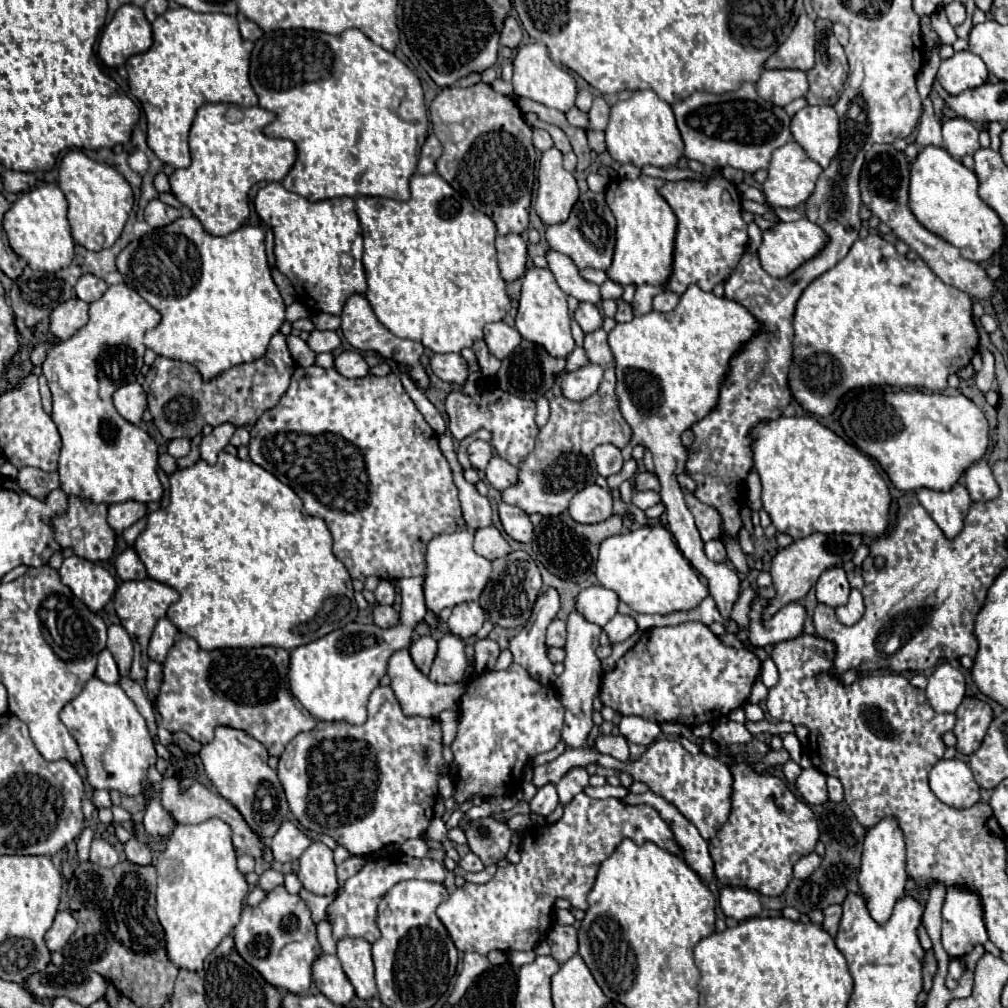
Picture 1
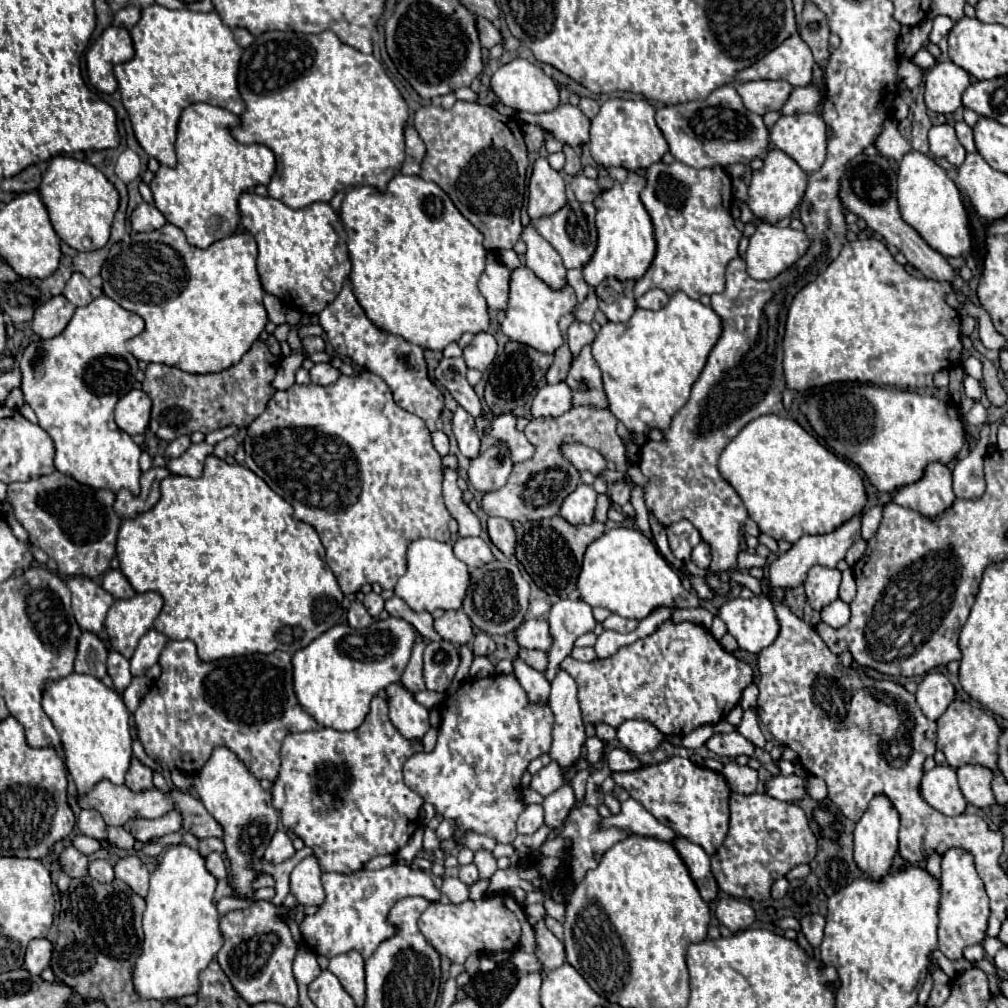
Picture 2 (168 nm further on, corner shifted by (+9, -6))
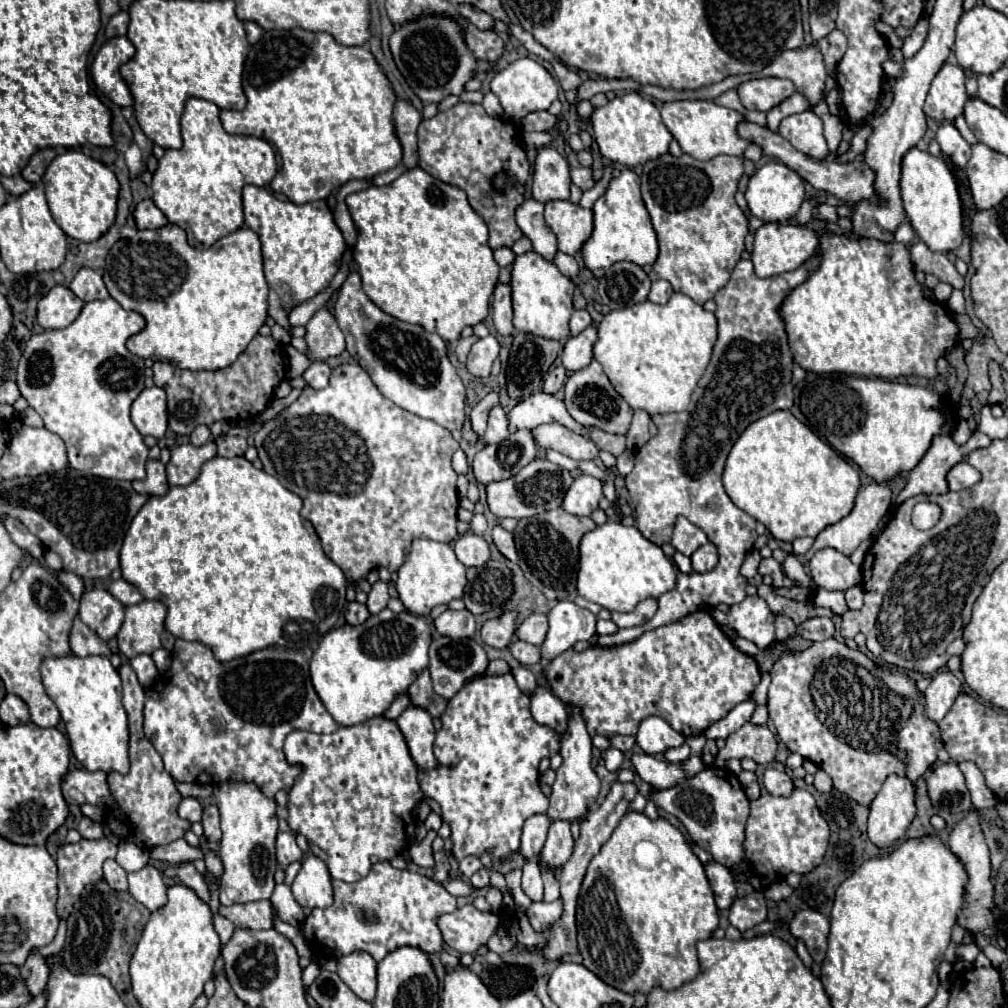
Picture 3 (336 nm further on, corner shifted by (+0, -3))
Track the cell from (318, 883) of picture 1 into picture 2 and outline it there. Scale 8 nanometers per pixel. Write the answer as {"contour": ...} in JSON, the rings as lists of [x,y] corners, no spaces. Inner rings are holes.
{"contour":[[[316,857],[302,859],[290,875],[290,891],[302,905],[320,905],[326,897],[320,881],[322,869]]]}

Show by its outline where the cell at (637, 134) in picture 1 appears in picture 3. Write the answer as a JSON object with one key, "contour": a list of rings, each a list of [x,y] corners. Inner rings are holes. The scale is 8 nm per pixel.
{"contour":[[[631,92],[617,96],[615,100],[607,102],[601,108],[595,108],[591,114],[591,124],[595,132],[595,140],[599,144],[599,150],[605,158],[625,164],[625,166],[637,166],[645,164],[647,160],[653,160],[661,154],[667,154],[669,142],[673,140],[671,132],[661,122],[659,110],[651,100],[645,100],[641,94]]]}

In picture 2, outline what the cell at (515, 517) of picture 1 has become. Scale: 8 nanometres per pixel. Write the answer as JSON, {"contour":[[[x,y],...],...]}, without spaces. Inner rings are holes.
{"contour":[[[490,517],[488,519],[488,535],[492,543],[506,555],[514,555],[514,545],[516,545],[516,531],[510,521],[504,517]]]}

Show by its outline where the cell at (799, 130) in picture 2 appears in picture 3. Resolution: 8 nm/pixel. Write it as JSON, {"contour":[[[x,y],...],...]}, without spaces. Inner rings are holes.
{"contour":[[[813,110],[793,114],[781,120],[779,134],[799,152],[823,160],[829,154],[827,142],[823,138],[823,122]]]}

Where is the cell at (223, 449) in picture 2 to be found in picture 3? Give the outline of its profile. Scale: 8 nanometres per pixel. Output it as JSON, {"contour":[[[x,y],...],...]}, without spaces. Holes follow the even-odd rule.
{"contour":[[[215,436],[213,442],[217,444],[217,456],[223,458],[235,458],[235,456],[243,456],[247,450],[247,440],[243,436]]]}

